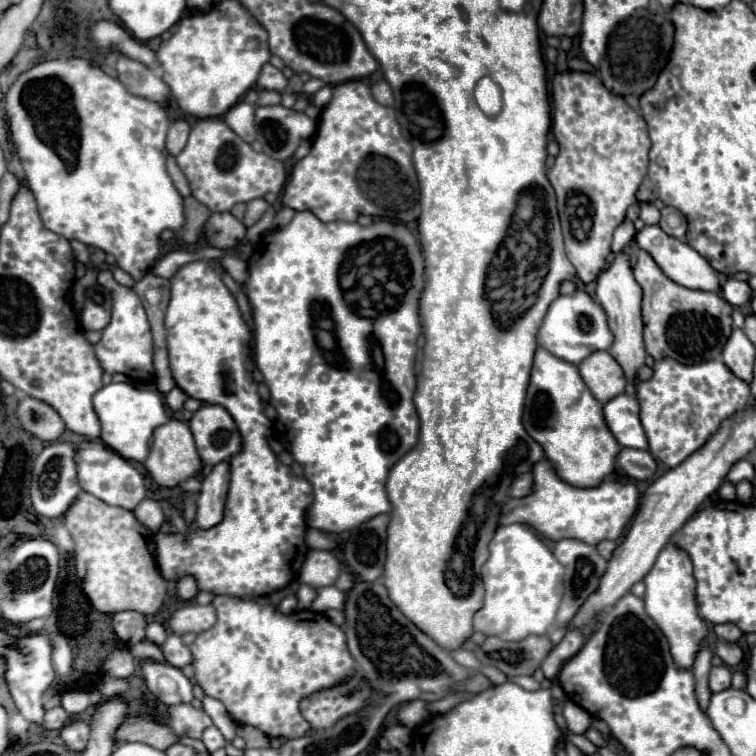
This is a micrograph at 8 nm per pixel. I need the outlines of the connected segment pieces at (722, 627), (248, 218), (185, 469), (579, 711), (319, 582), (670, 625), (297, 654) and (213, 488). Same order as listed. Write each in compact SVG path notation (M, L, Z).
M717 624L715 634L717 634L717 638L727 640L727 642L737 642L743 636L743 632L733 624Z
M257 198L257 200L249 202L249 204L247 204L245 218L243 218L243 224L245 224L245 226L253 226L267 210L269 210L269 204L267 204L263 198Z
M169 420L167 424L159 426L155 432L153 432L153 444L151 444L151 452L145 460L145 468L147 472L151 474L151 478L159 484L159 486L165 486L165 488L175 488L179 486L181 482L197 476L203 468L203 462L197 454L197 448L195 448L195 442L193 442L193 434L189 430L189 426L181 420Z
M567 702L563 706L563 718L567 722L567 728L575 734L583 734L591 726L591 714L575 702Z
M309 550L299 572L299 580L311 588L331 586L341 572L341 564L329 550Z
M669 542L651 572L643 578L647 592L645 592L645 612L653 618L653 622L661 628L665 638L671 644L671 654L677 668L691 668L693 658L699 650L701 640L707 636L707 624L697 614L697 602L695 602L695 578L693 578L693 566L689 554L681 550L675 542Z
M223 594L215 596L211 604L217 608L217 624L197 634L195 642L191 644L197 684L207 696L221 700L227 712L231 712L237 720L259 728L271 738L303 736L309 730L309 724L299 714L299 700L317 690L335 686L353 674L355 662L347 650L345 632L335 626L325 614L317 614L313 610L281 614L271 604L259 604L253 600Z
M221 462L213 468L213 472L207 478L203 478L201 492L197 494L197 516L195 516L197 528L209 530L223 520L227 488L229 488L229 464Z

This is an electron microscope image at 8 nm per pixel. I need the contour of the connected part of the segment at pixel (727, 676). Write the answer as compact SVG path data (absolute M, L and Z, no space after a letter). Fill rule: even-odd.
M713 666L709 672L709 690L721 692L731 686L731 672L725 666Z

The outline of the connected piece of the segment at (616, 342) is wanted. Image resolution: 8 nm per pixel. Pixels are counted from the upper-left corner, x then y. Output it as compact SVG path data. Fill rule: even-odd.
M615 254L615 260L603 268L597 278L597 302L607 314L609 328L613 332L613 344L609 354L619 362L625 372L625 378L633 382L637 370L645 366L645 344L643 344L643 322L641 322L641 288L633 278L627 254Z

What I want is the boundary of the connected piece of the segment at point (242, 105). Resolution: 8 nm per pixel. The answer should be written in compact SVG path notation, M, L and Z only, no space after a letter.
M239 102L235 104L225 116L225 124L241 138L245 138L245 142L253 142L255 140L255 122L253 122L253 104L247 104L247 102Z

